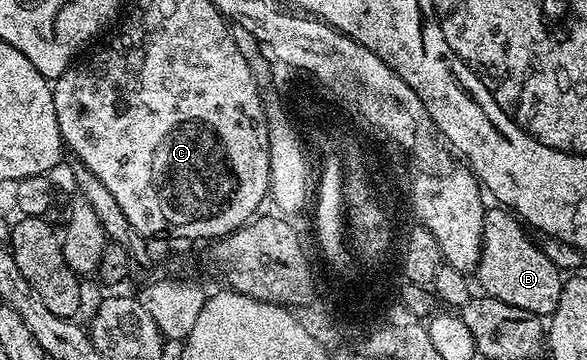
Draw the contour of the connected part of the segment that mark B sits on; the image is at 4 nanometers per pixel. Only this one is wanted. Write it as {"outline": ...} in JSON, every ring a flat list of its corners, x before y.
{"outline":[[489,207,484,214,480,261,474,276,484,287,481,288,483,295,498,298,498,302,506,302,512,308,548,318,558,306,562,272,554,266,554,262,550,262,550,258,546,258,546,254,542,254,535,239,527,234,525,225,509,209]]}

